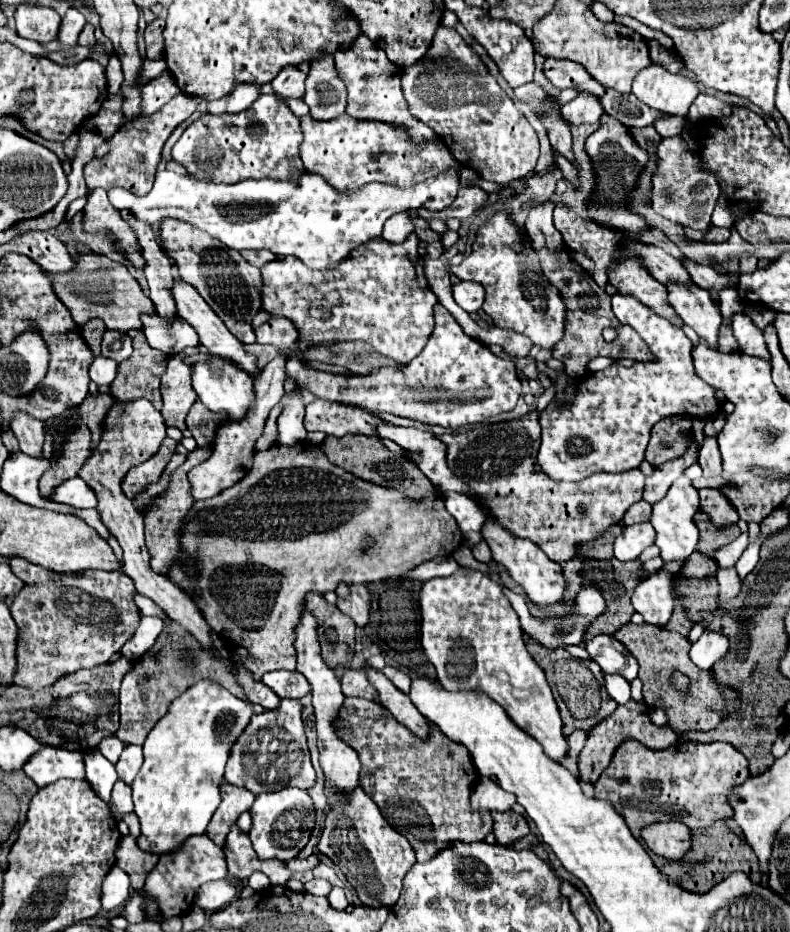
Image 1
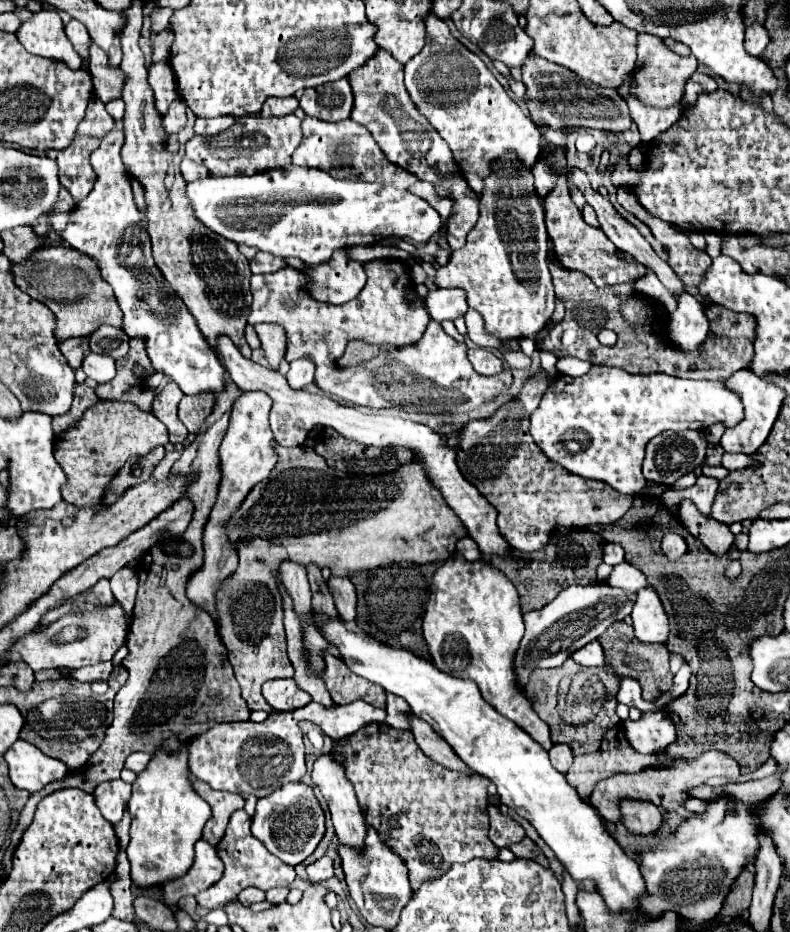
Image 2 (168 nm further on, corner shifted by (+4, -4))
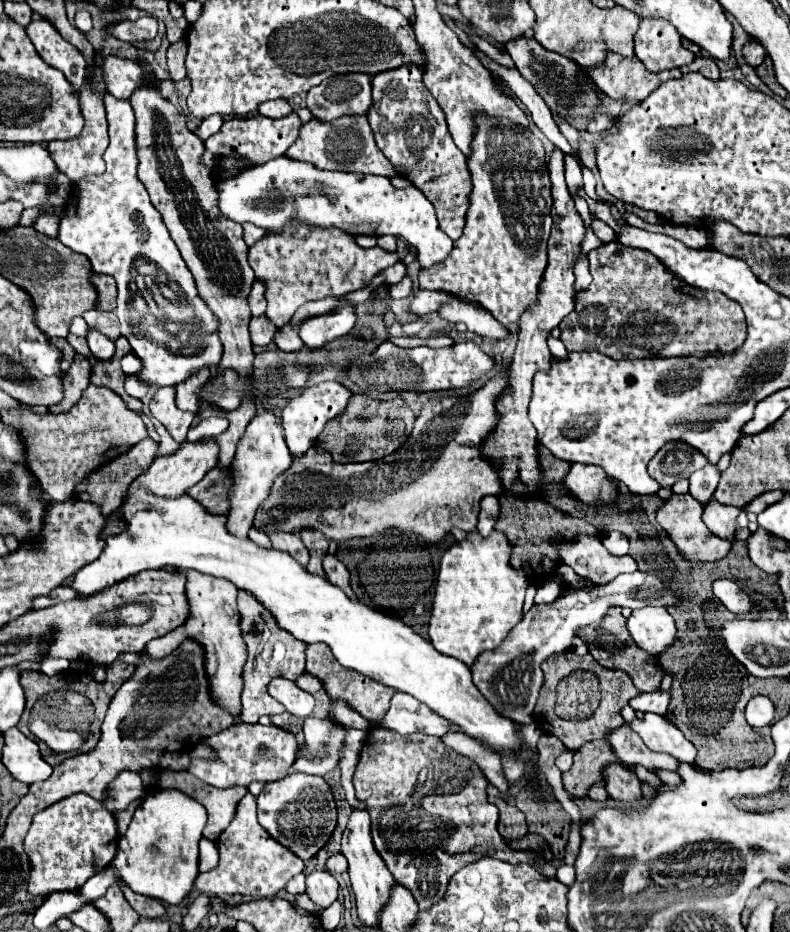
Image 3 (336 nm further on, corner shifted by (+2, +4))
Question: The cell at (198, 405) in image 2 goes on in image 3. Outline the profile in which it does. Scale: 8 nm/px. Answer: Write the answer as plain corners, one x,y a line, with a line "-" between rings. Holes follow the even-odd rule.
199,368
199,372
195,372
195,376
189,376
183,384
175,386
175,390
177,390
177,406
181,410
187,410
187,412
197,412
199,410
197,392
209,380
209,376
211,376
209,368

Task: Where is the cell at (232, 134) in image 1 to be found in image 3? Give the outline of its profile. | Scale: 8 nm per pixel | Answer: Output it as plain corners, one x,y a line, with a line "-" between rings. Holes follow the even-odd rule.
257,114
255,118
247,118
247,120
227,120
227,124
223,124
223,128
211,136
207,142
205,142
205,148
209,152
213,152
215,156
225,156
225,154
233,154
235,150
241,148
241,154
255,162
255,164
265,164
267,160
273,160
277,156
283,156
285,150
295,142
295,136
299,134
299,128
301,128
301,120
297,114
289,114
285,118
279,118
279,120
271,120
271,118
265,118
261,114

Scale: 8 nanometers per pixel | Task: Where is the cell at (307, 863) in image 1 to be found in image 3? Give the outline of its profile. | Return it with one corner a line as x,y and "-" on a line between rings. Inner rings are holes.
335,854
327,860
327,870
329,872
345,872
347,870
347,858
343,854

